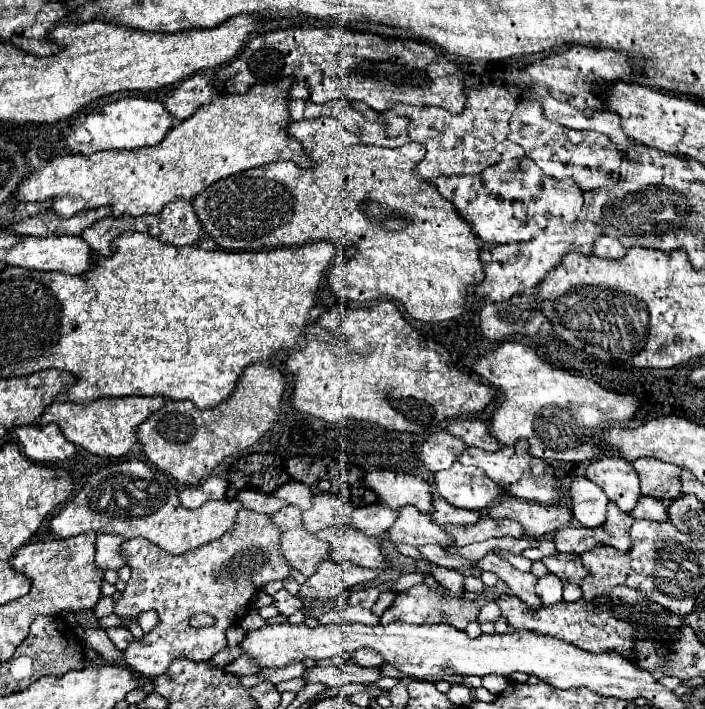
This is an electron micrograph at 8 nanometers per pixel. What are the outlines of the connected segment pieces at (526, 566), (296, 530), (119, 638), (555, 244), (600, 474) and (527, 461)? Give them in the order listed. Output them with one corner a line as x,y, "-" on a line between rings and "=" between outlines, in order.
497,552
499,556
503,556
505,560
509,560
517,570
521,570
521,572
529,572
531,570
531,560
527,560
527,558
523,558
523,556
511,556
511,554
507,554
507,552
=
285,506
281,508
281,512
275,512
269,518
281,530
281,556
295,570
299,570
305,576
311,576
315,572
315,566
327,558
329,546
303,528
301,510
295,506
=
107,628
107,636
119,650
125,650
133,640
129,628
=
557,222
553,226
547,226
541,234
537,234
529,242
517,242
517,244
501,244
491,250
491,256
495,256
491,262
483,264
485,278
481,284
475,286
475,296
477,300
487,300
487,302
505,302
515,294
527,294
533,292
535,286
541,282
541,278
553,270
561,258
567,252
581,252
581,254
591,254
593,242
597,236
601,236
601,228
593,222
571,222
563,224
=
603,456
589,462
585,476
601,486
607,498
615,502
623,512
631,512
641,496
639,480
633,466
621,458
=
521,440
513,446
503,446
497,452
485,452
481,448
465,448
465,452
457,458
461,464
465,466
475,466
481,468
495,484
501,484
503,488
511,486
511,494
517,498
525,498
525,500
535,500
541,504
553,504
561,498
559,486
555,482
555,472
553,468
541,460
541,458
533,458
527,454
527,442

